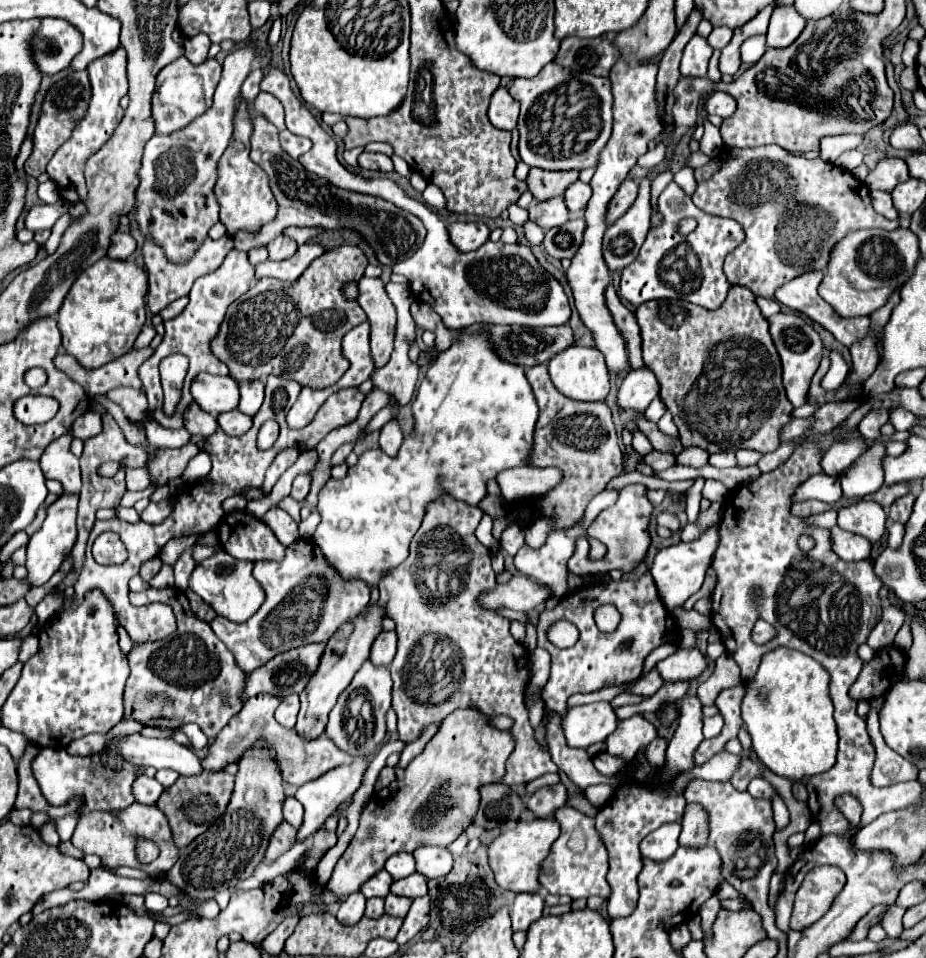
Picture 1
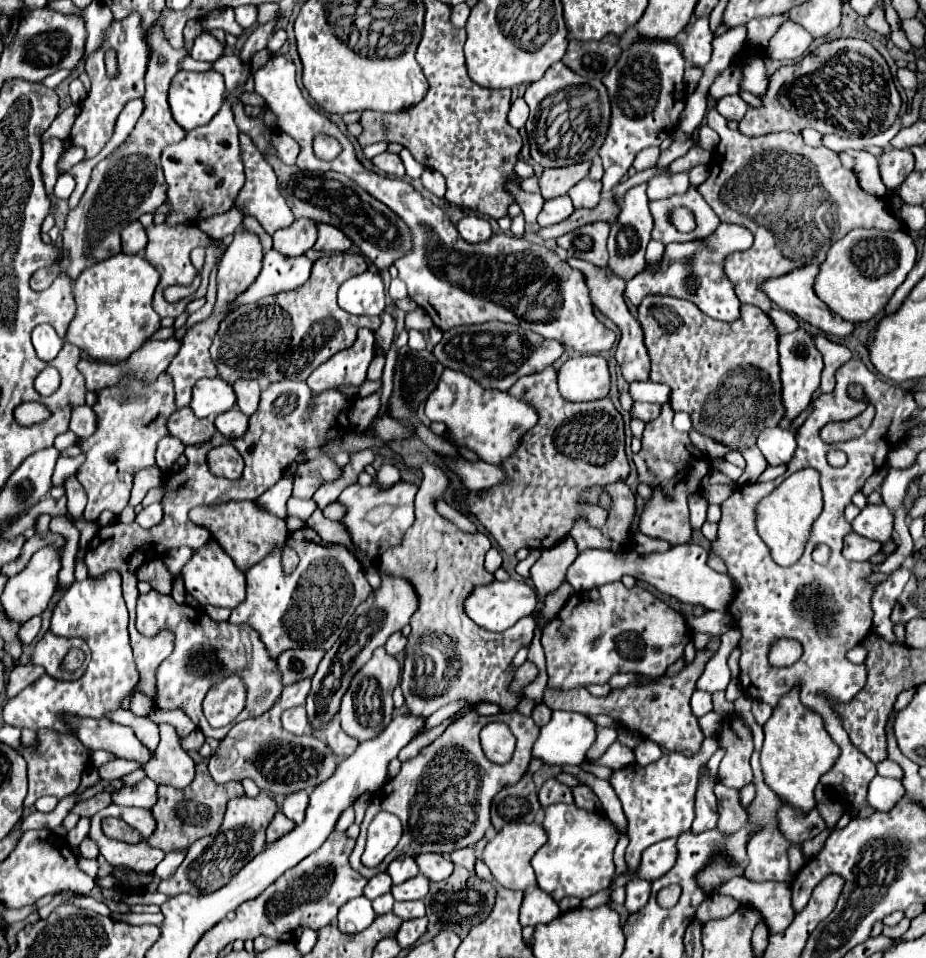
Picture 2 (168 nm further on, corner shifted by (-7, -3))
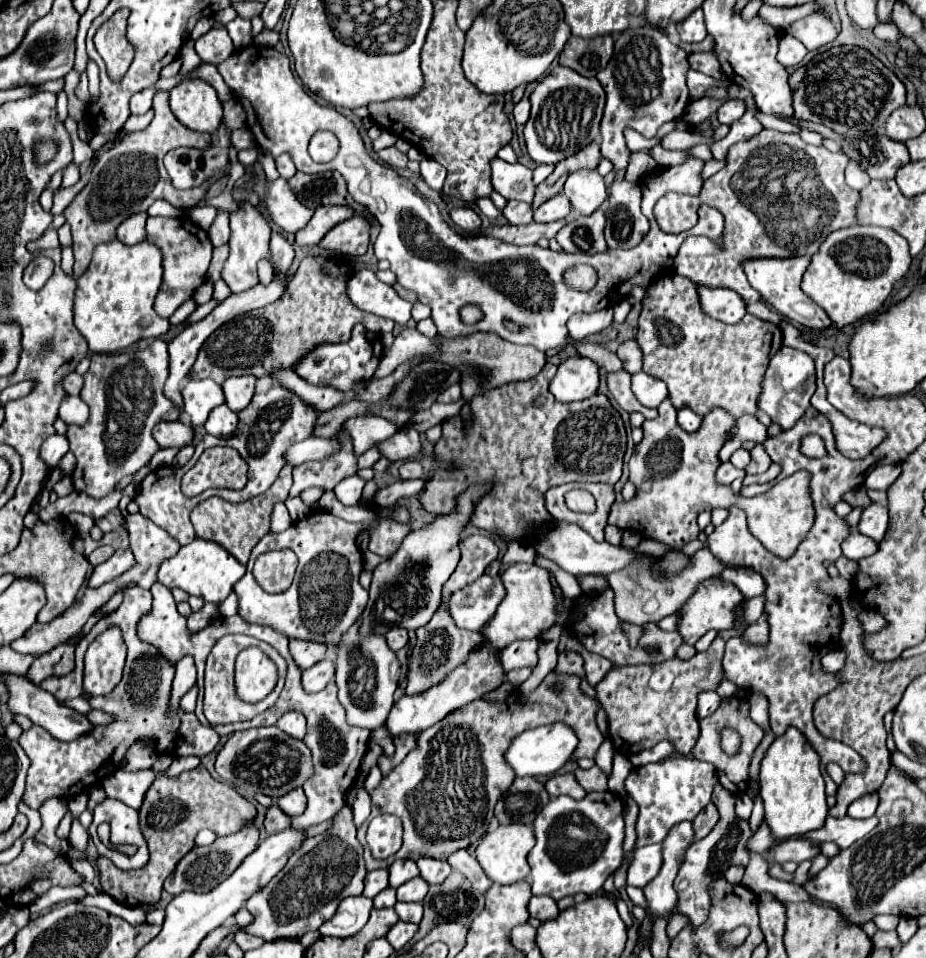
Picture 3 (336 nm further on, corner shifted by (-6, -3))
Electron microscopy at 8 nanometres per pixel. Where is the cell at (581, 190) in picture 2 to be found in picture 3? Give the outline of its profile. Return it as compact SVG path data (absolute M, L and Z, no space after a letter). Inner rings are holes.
M573 171L563 187L571 207L581 215L591 215L607 199L607 187L597 171Z

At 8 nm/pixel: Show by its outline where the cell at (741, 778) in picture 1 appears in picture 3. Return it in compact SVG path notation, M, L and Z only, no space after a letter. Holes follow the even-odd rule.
M717 785L713 789L713 803L719 809L719 823L715 825L715 829L701 841L693 843L689 847L689 853L685 853L685 863L677 873L675 879L675 891L677 891L677 911L685 917L689 917L689 921L693 925L701 925L701 921L705 921L705 913L709 911L709 881L713 881L713 877L721 877L725 875L725 871L729 869L731 863L735 865L747 865L749 855L745 851L745 841L751 835L749 823L747 821L739 821L735 817L735 795L729 793L727 789L723 789L721 785Z

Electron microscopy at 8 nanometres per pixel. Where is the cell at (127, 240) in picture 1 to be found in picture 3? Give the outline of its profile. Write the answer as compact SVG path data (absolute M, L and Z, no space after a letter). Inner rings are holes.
M137 213L135 217L127 217L127 221L123 221L119 227L117 227L117 239L123 241L125 245L135 245L137 241L143 241L147 235L145 235L145 219L147 219L147 213Z

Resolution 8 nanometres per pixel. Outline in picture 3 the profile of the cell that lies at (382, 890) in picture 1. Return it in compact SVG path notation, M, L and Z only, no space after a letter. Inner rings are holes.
M375 869L375 871L369 871L367 877L365 877L365 891L363 891L363 895L373 899L379 891L383 891L383 889L389 885L389 883L387 883L387 877L389 877L387 869Z

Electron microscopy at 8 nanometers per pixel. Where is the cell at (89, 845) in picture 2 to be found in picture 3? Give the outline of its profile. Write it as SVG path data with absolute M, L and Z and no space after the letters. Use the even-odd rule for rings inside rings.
M75 817L75 819L73 819L73 825L71 825L71 833L69 833L69 837L67 837L69 845L71 845L73 849L77 849L77 851L85 851L85 849L87 849L87 839L89 839L87 829L85 829L85 827L79 823L79 819Z

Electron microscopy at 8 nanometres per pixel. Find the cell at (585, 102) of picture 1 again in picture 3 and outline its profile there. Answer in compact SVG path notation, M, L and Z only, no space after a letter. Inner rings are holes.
M555 65L531 93L531 117L525 125L525 143L535 163L559 163L585 145L599 139L599 123L605 107L605 91L595 77L583 77L573 69Z

